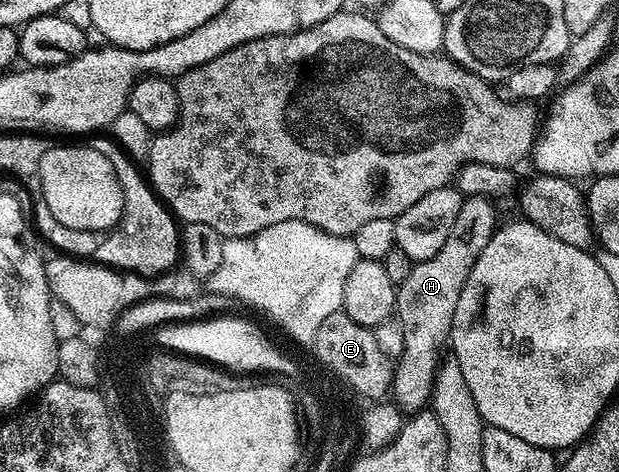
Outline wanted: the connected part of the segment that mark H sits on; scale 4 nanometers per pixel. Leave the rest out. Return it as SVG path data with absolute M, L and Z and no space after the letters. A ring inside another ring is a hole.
M465 198L462 210L454 218L454 226L450 226L450 234L438 254L434 258L417 260L413 263L406 282L398 285L396 302L412 302L412 340L414 340L414 362L416 366L404 368L404 386L414 390L432 390L432 382L436 377L436 366L442 358L440 347L449 343L454 322L454 310L458 310L458 298L462 294L462 286L466 286L466 278L470 278L470 270L474 270L474 262L478 262L478 254L486 250L486 242L496 233L496 208L488 198Z

